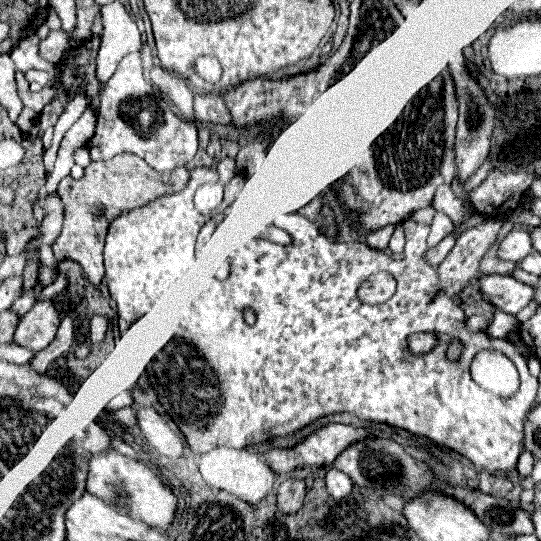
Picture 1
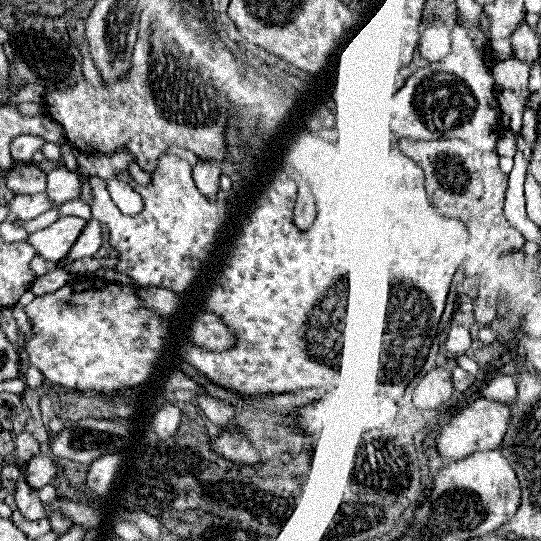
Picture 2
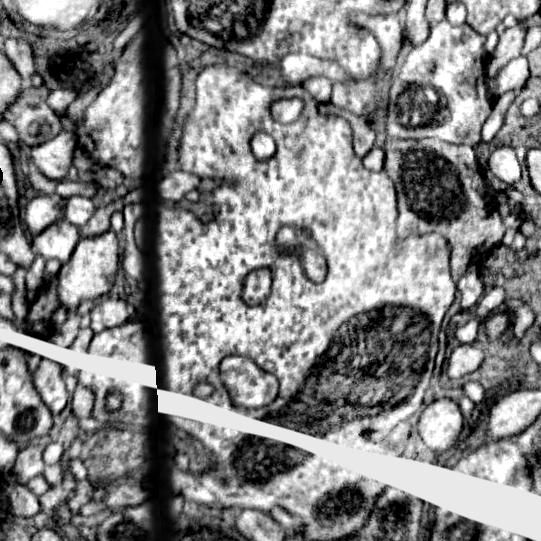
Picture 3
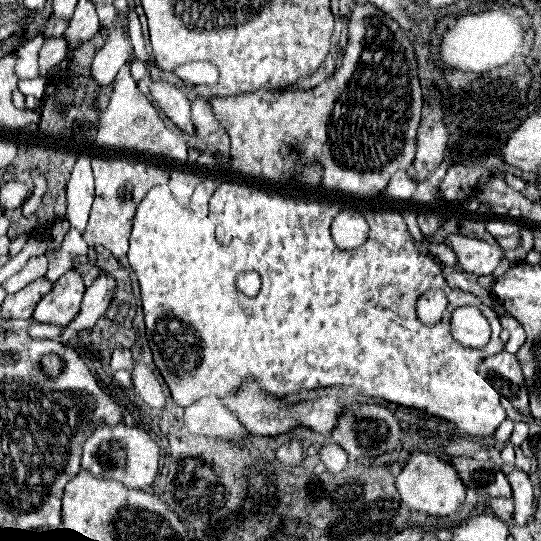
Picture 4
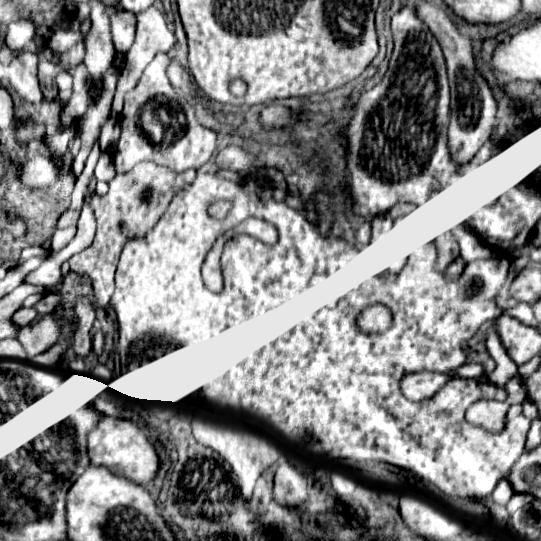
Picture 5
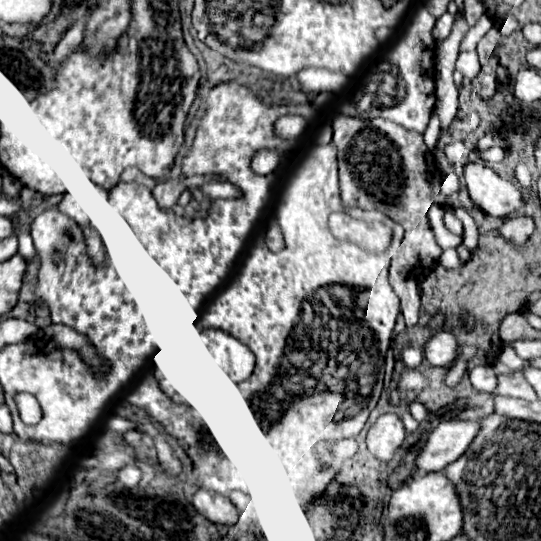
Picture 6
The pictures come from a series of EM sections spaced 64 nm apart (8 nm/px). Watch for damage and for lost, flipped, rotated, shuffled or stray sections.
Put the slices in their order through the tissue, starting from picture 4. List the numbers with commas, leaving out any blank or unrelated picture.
4, 1, 5, 2, 6, 3

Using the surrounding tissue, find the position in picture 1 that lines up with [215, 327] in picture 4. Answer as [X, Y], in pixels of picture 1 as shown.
[220, 358]

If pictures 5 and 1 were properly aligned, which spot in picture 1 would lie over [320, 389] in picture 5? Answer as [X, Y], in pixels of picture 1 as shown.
[321, 350]

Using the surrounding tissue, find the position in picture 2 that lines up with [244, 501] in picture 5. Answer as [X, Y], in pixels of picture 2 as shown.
[292, 458]

